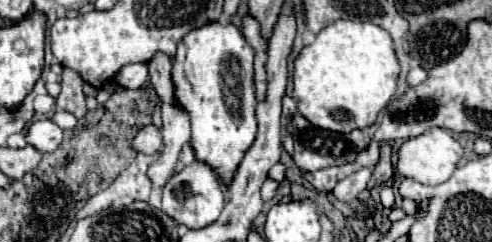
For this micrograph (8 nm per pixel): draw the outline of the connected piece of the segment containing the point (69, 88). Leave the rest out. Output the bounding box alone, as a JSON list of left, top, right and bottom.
[56,68,88,118]

